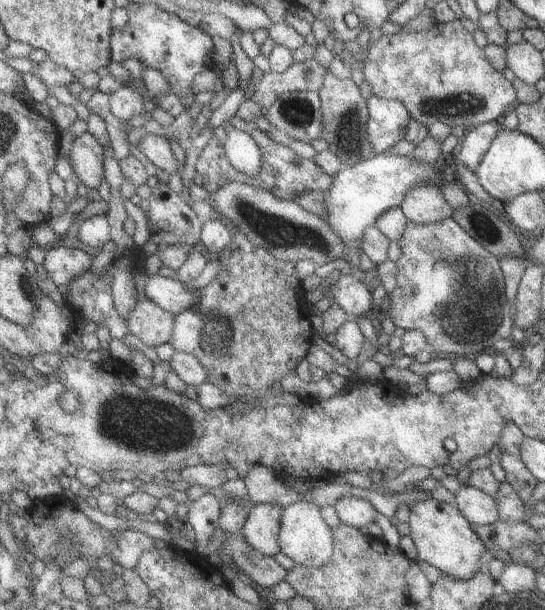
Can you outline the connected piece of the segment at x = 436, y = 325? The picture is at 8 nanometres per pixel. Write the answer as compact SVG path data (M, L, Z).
M446 218L437 222L427 224L417 224L407 221L403 234L396 240L401 248L401 257L396 261L398 275L396 276L395 288L389 292L391 309L386 314L392 318L396 327L404 328L406 331L420 330L427 337L431 346L430 352L435 352L438 356L456 357L461 355L471 355L475 357L483 352L492 352L492 346L501 338L513 339L511 335L512 327L512 304L507 302L506 290L504 289L504 276L500 266L500 260L492 255L484 246L463 230L459 223L453 218Z

